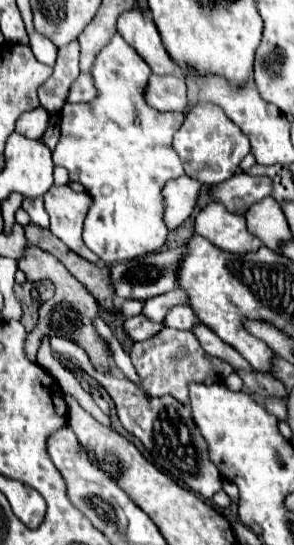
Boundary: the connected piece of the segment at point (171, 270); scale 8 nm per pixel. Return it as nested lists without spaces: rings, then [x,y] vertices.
[[[183,247],[177,249],[165,249],[165,251],[157,251],[157,253],[147,253],[139,259],[131,259],[131,261],[121,261],[109,267],[109,279],[113,285],[113,293],[117,301],[125,301],[125,299],[137,299],[137,301],[145,301],[157,295],[163,295],[167,291],[173,291],[177,287],[177,277],[175,277],[175,269],[177,263],[183,257]]]

